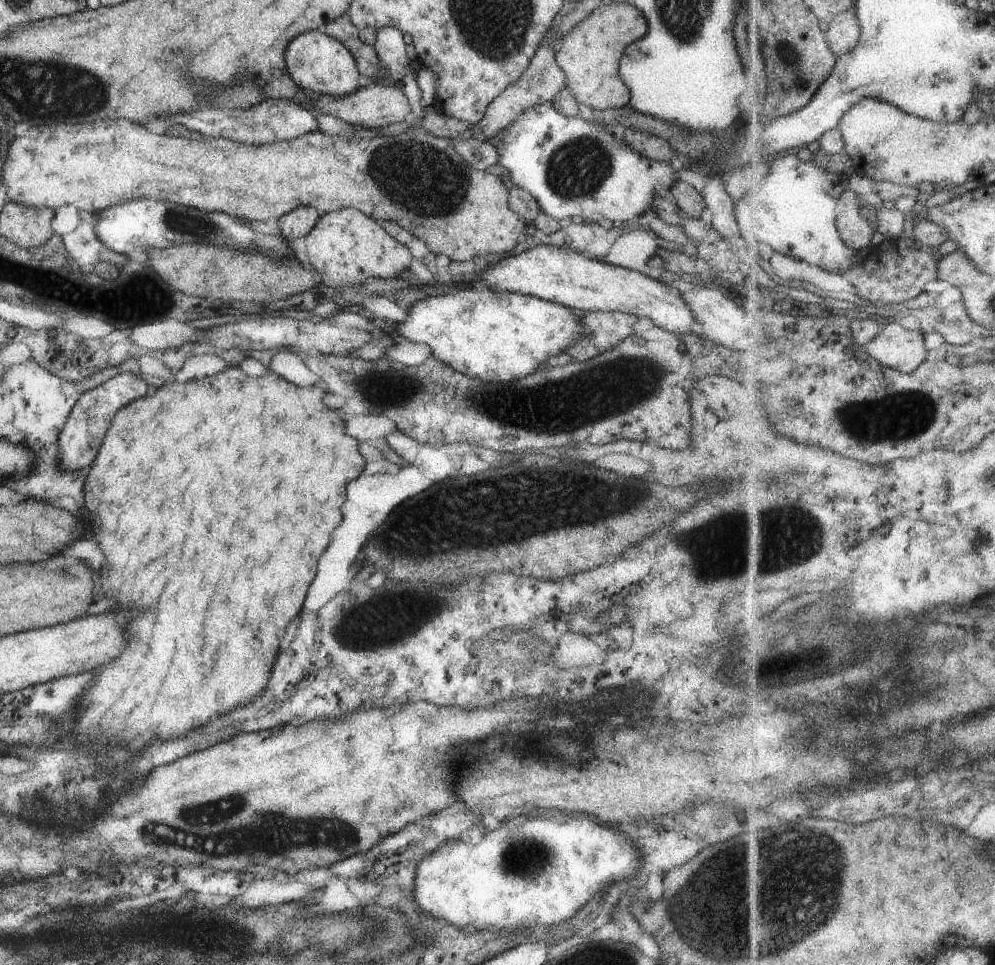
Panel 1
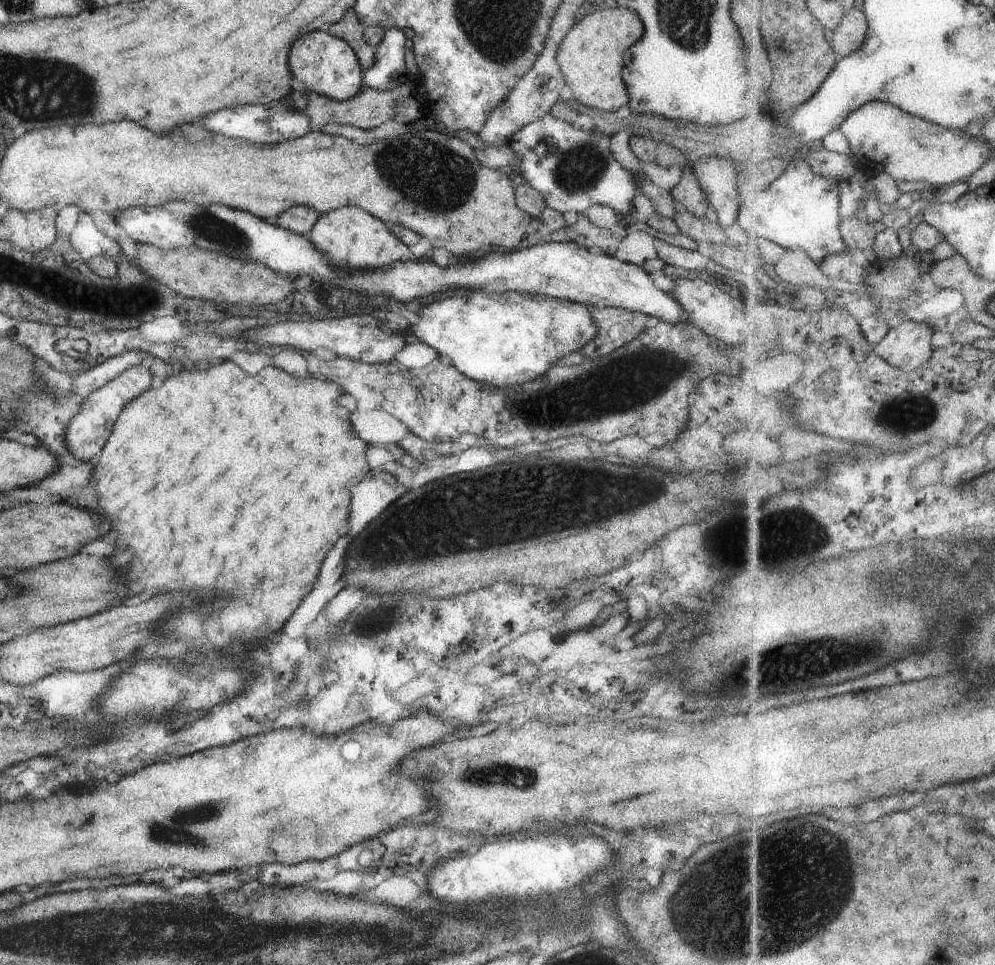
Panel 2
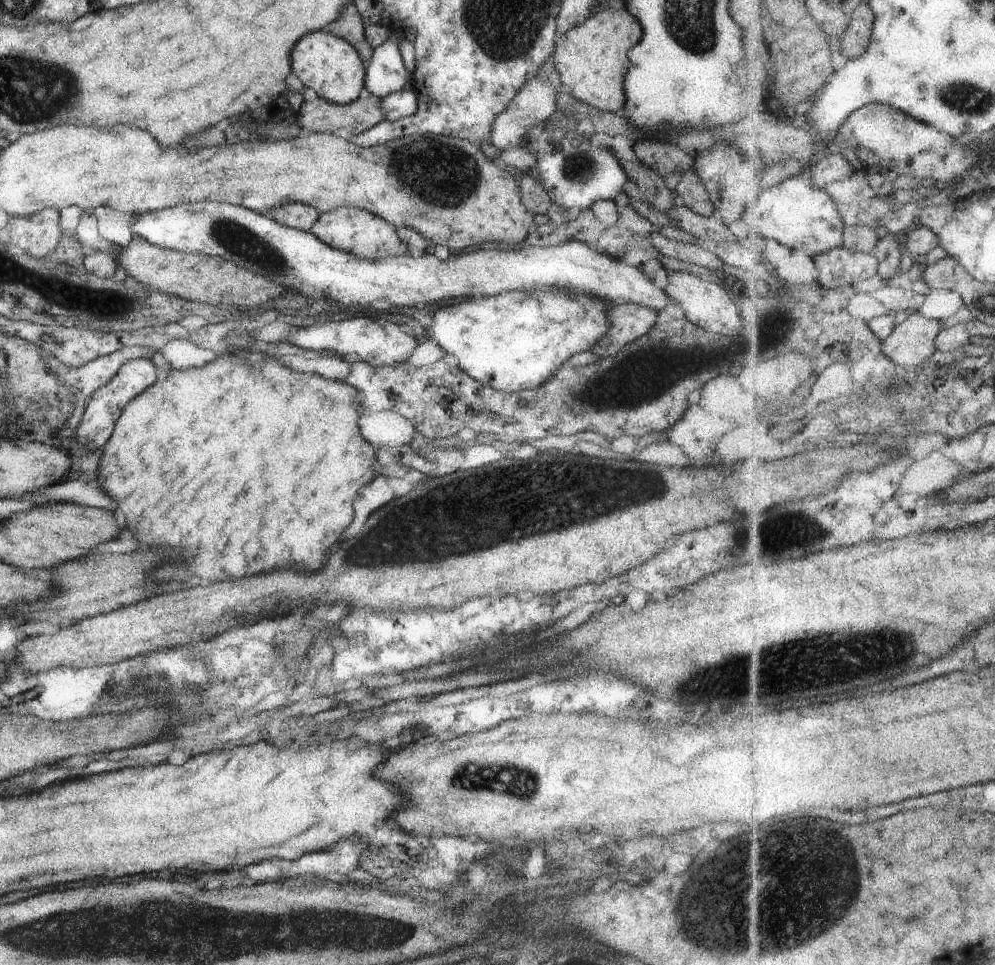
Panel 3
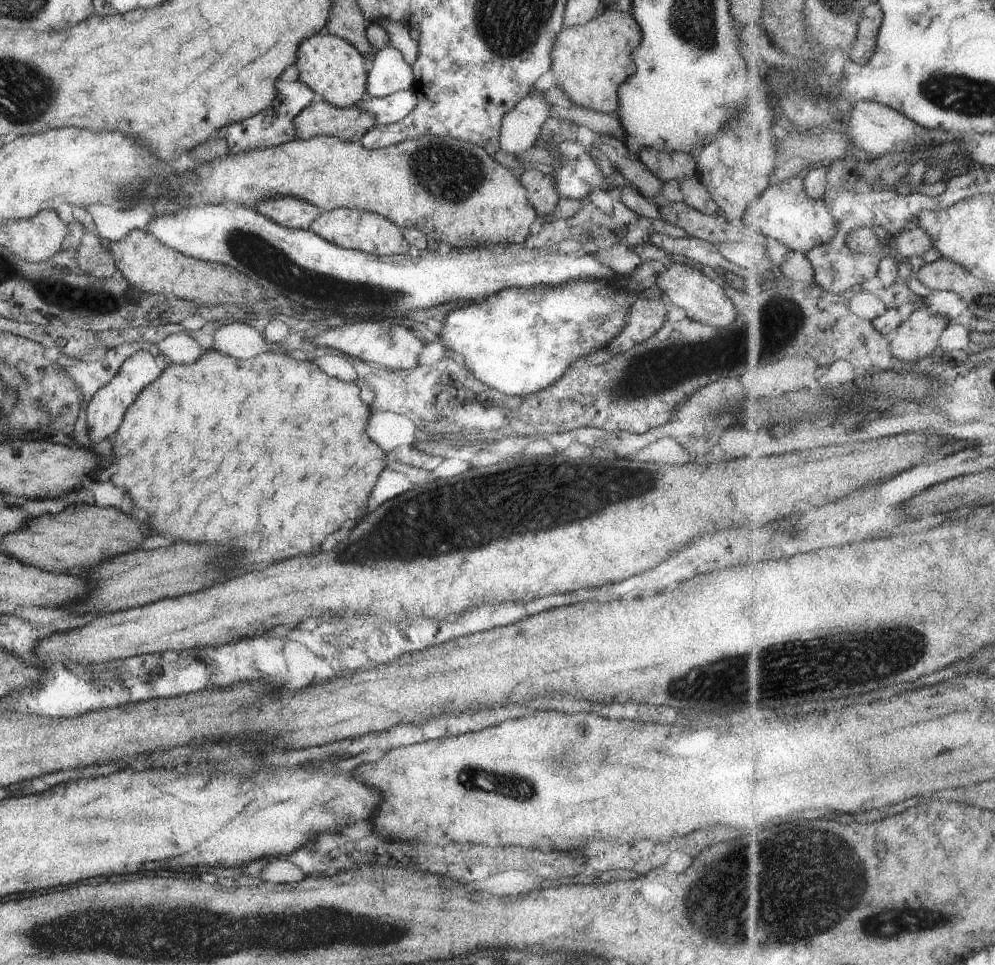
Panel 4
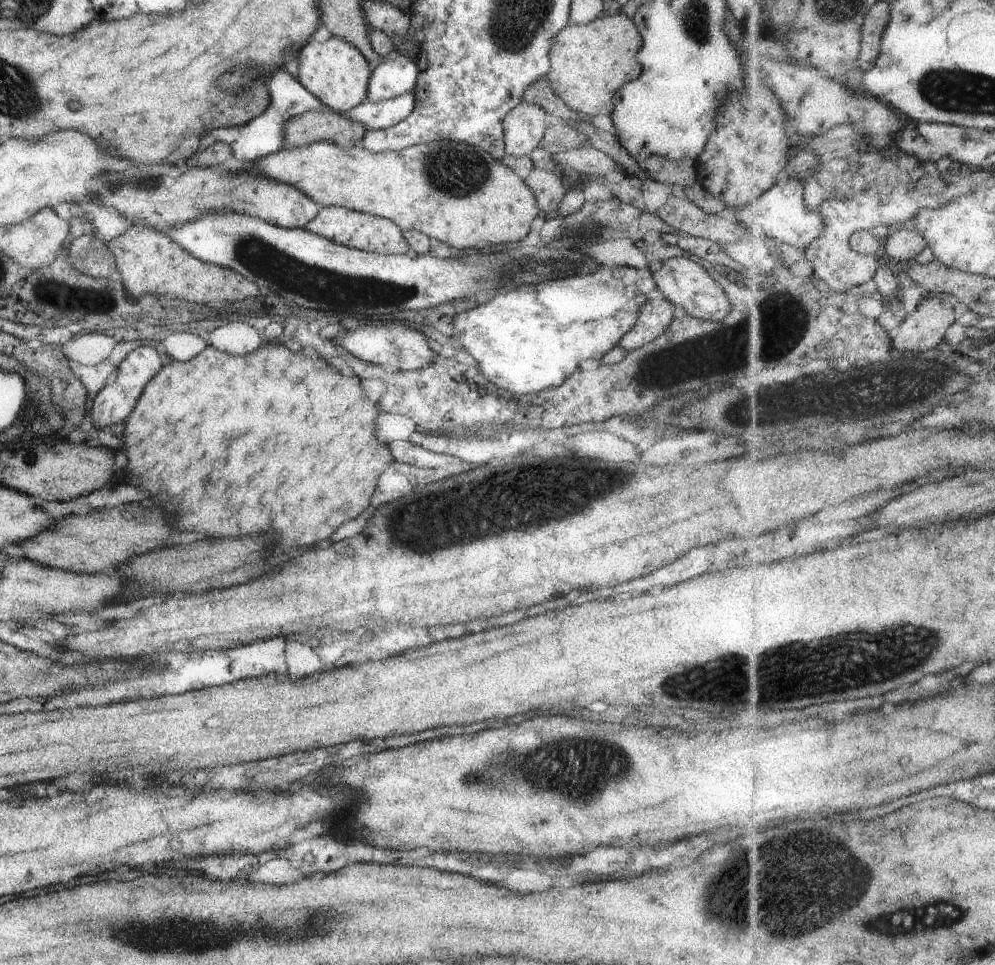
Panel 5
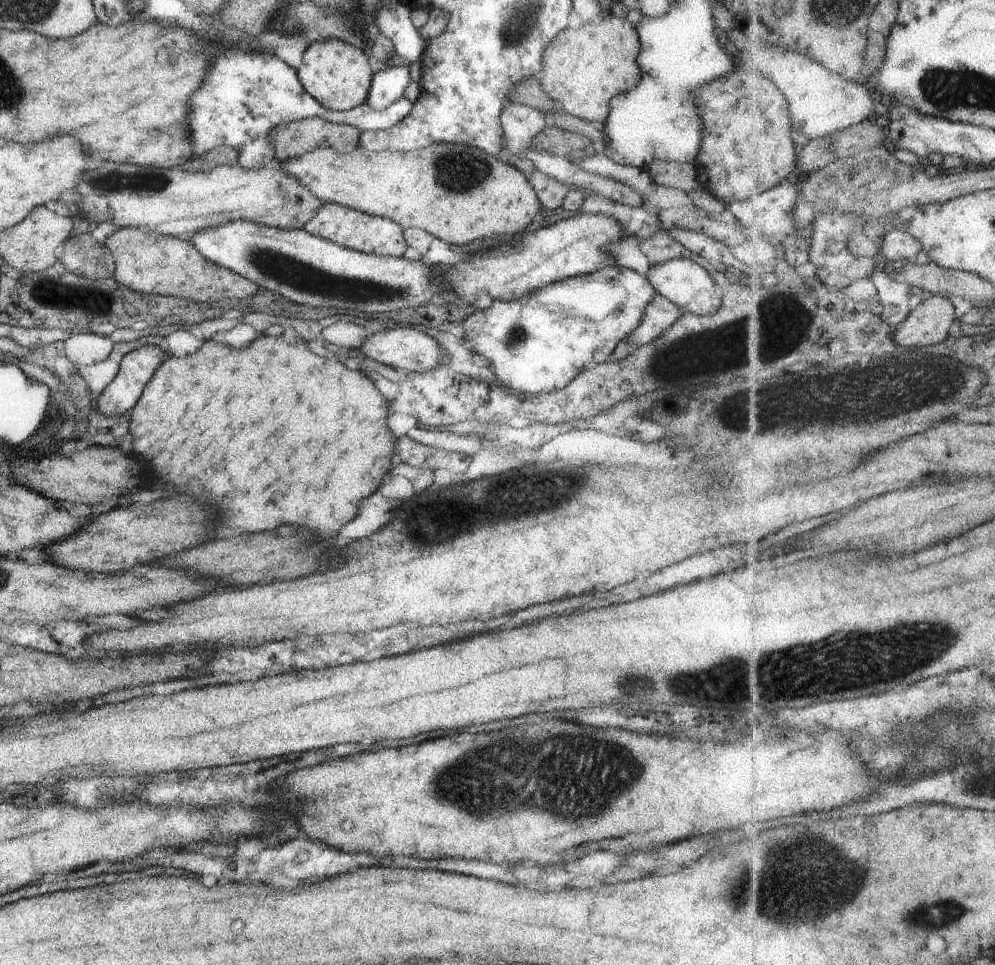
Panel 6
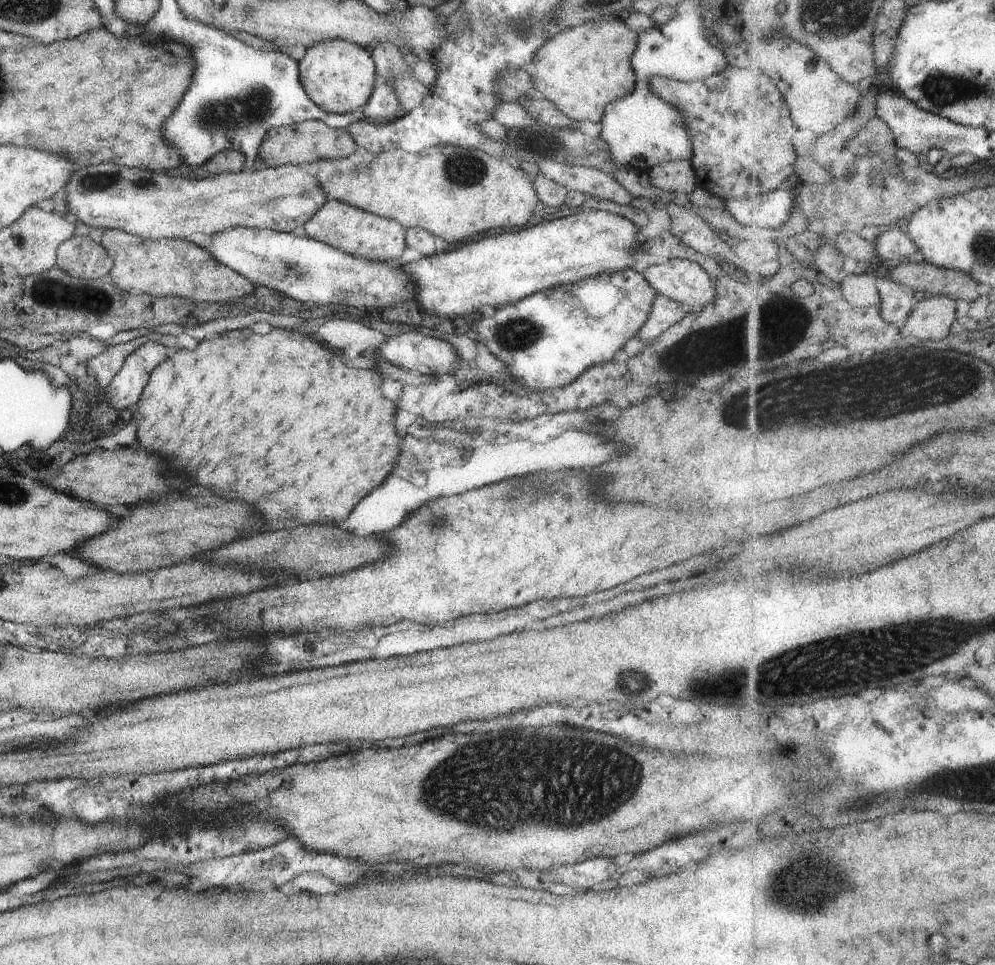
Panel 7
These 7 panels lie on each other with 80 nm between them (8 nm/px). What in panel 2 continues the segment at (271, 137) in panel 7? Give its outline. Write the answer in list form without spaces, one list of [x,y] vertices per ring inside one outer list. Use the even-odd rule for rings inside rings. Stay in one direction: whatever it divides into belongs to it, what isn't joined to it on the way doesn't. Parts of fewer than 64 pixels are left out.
[[[411,80],[393,87],[390,91],[378,91],[362,86],[357,94],[346,101],[336,101],[323,95],[316,95],[307,100],[301,112],[308,118],[309,131],[321,131],[327,123],[349,125],[358,129],[370,129],[394,118],[396,102],[407,95],[413,95],[415,87],[416,82]]]

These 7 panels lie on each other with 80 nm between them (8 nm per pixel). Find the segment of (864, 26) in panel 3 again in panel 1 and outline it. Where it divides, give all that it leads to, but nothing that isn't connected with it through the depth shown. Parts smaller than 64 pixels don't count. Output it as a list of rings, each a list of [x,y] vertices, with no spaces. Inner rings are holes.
[[[855,11],[842,12],[831,20],[826,32],[831,50],[838,58],[851,52],[862,35],[862,26]]]

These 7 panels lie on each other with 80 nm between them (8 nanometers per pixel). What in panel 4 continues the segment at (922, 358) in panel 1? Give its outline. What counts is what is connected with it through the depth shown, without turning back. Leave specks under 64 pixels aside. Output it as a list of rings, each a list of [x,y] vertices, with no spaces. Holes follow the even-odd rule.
[[[926,304],[917,306],[891,337],[892,353],[908,364],[932,355],[950,322],[948,316],[935,314]]]

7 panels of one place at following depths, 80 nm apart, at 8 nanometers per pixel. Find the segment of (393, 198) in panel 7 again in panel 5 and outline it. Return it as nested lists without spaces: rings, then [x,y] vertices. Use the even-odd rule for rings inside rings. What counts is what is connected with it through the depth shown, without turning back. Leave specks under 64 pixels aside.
[[[447,139],[413,145],[401,151],[378,153],[365,150],[359,143],[346,149],[330,142],[317,141],[304,147],[281,148],[255,159],[244,168],[250,173],[290,184],[322,207],[335,205],[377,215],[392,220],[402,231],[417,229],[429,238],[460,249],[475,244],[487,246],[521,240],[530,231],[529,224],[540,211],[533,191],[524,183],[521,173],[511,170],[476,146]]]

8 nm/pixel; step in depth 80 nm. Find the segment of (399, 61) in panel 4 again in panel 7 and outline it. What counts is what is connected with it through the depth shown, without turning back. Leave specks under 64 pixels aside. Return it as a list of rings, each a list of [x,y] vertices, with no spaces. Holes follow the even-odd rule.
[[[377,80],[373,92],[362,106],[362,113],[371,123],[390,123],[397,110],[398,100],[392,86],[386,81]]]

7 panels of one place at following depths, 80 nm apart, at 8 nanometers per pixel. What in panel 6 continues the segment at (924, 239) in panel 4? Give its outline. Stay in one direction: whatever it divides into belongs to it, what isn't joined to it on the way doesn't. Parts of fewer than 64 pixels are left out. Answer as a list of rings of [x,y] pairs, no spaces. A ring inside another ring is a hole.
[[[889,227],[883,236],[881,250],[886,258],[899,265],[900,262],[912,261],[924,248],[908,230]]]

